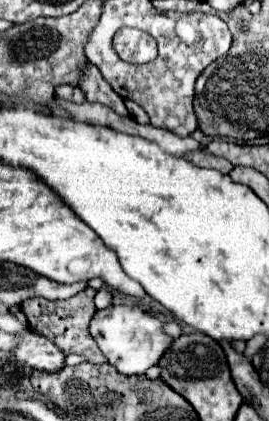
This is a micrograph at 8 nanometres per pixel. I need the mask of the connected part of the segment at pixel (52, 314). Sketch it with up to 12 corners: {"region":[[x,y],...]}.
{"region":[[95,289],[21,303],[31,331],[65,355],[107,359],[89,333]]}

